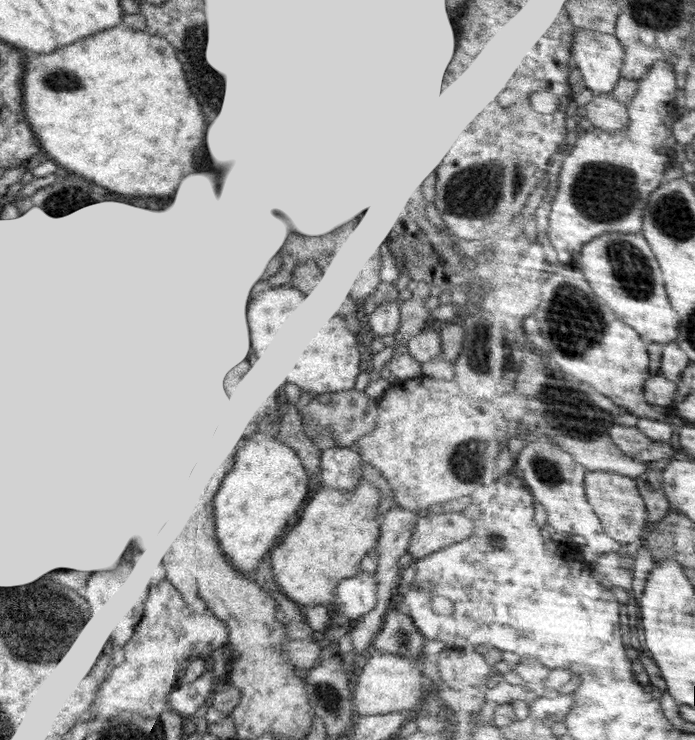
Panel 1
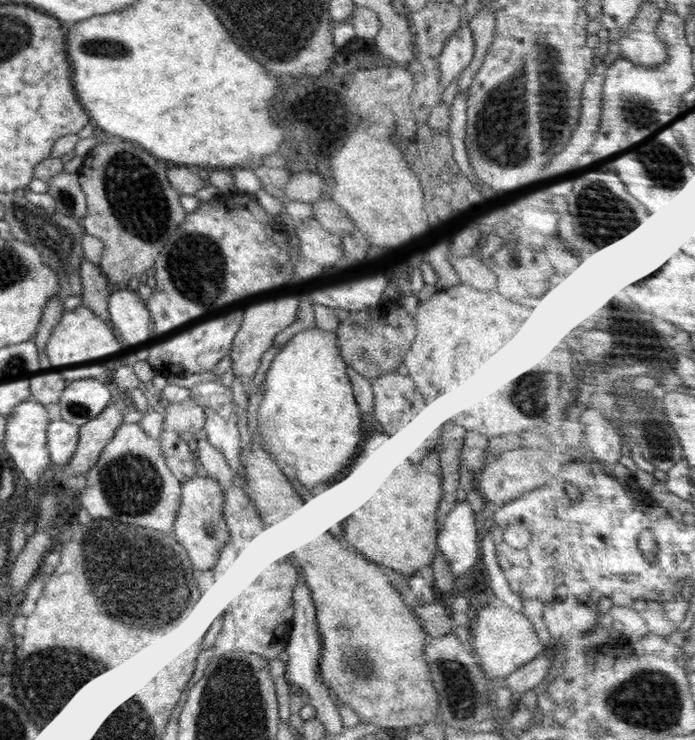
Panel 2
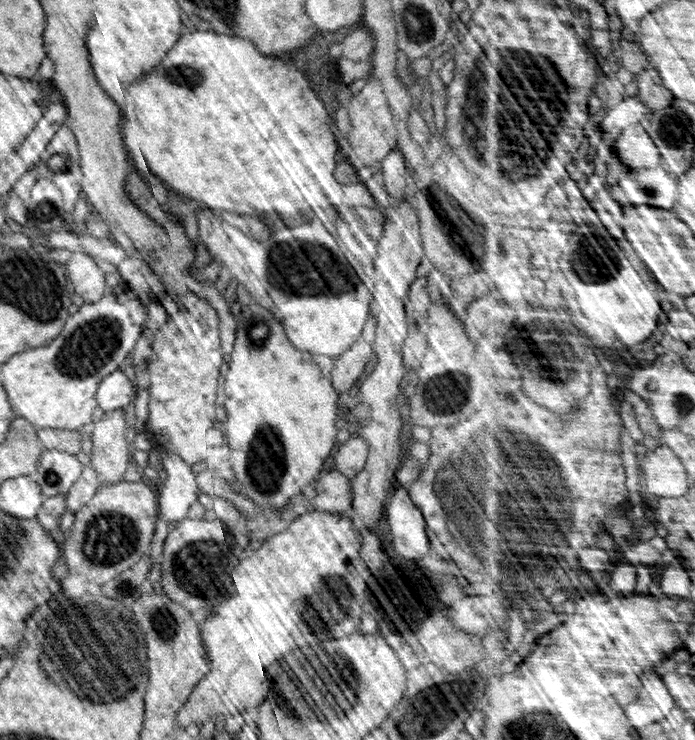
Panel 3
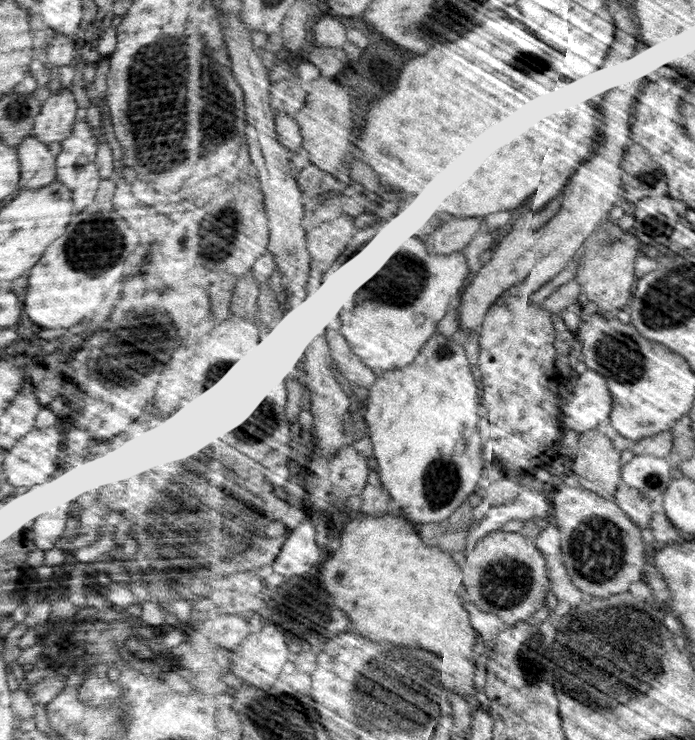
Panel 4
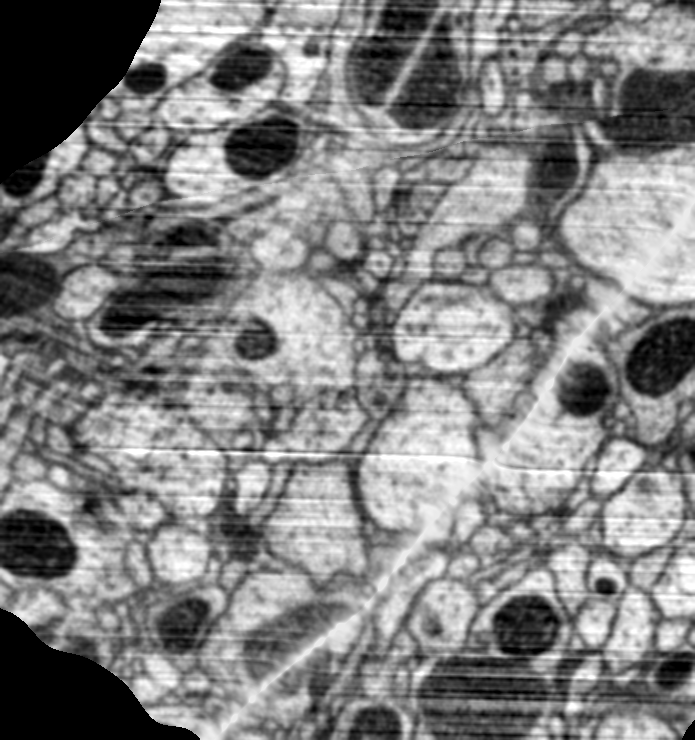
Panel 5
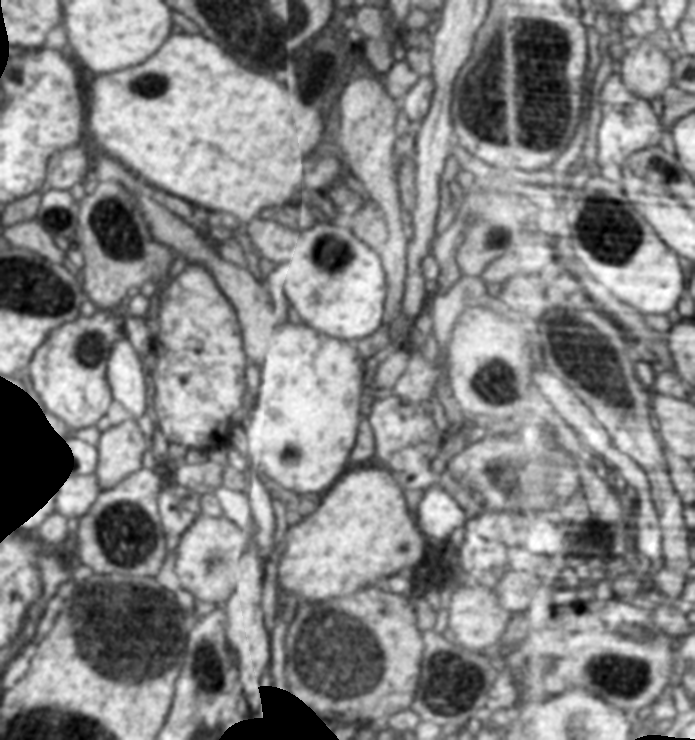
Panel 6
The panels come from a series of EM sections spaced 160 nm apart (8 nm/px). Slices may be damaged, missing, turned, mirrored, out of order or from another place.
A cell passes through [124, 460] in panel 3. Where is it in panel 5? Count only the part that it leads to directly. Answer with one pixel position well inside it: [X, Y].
[569, 563]

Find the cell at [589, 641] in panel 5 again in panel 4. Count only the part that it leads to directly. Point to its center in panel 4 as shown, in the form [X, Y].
[631, 501]

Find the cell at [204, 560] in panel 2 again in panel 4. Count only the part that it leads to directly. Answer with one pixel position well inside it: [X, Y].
[503, 574]

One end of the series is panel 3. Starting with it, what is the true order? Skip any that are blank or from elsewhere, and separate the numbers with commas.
3, 4, 6, 5, 2, 1

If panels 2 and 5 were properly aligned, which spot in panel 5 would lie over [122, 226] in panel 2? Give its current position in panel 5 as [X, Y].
[667, 387]

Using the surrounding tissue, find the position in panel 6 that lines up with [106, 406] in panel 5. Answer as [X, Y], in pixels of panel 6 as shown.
[602, 519]

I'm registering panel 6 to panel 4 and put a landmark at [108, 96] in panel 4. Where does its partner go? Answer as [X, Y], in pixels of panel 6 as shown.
[597, 70]

